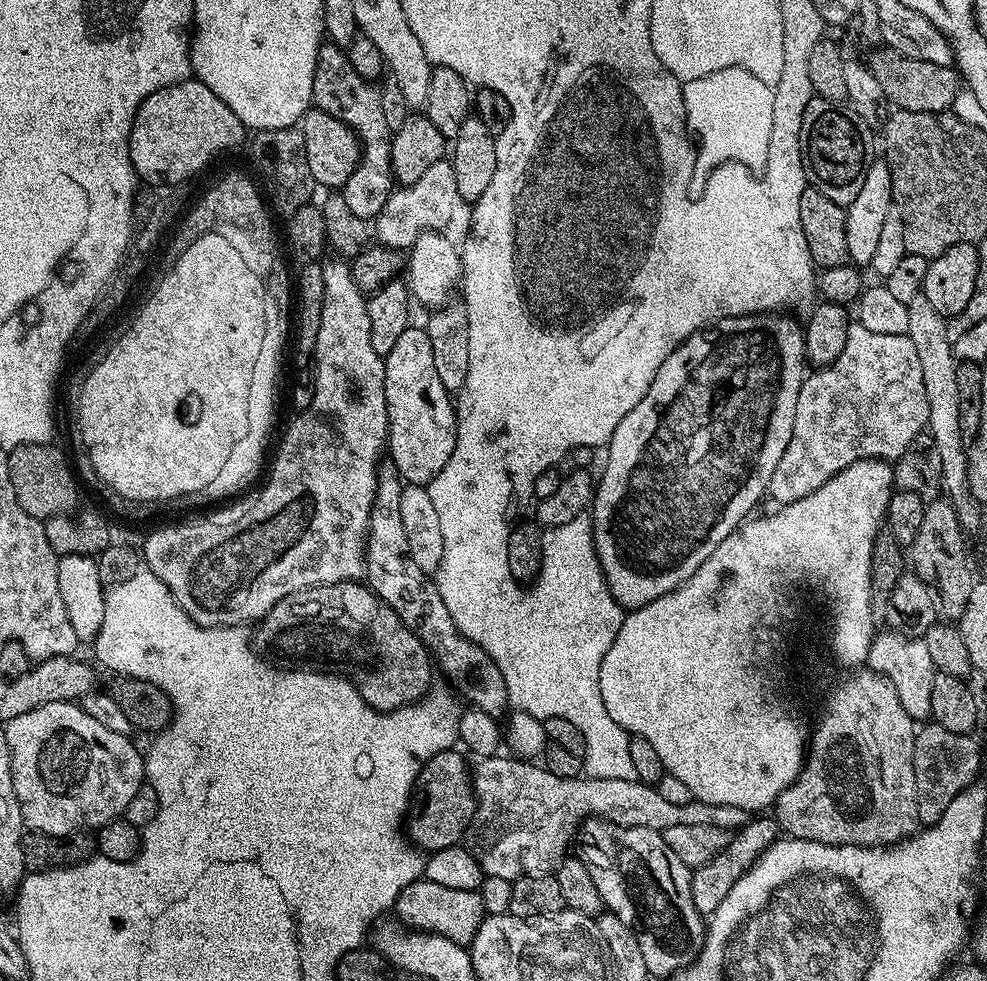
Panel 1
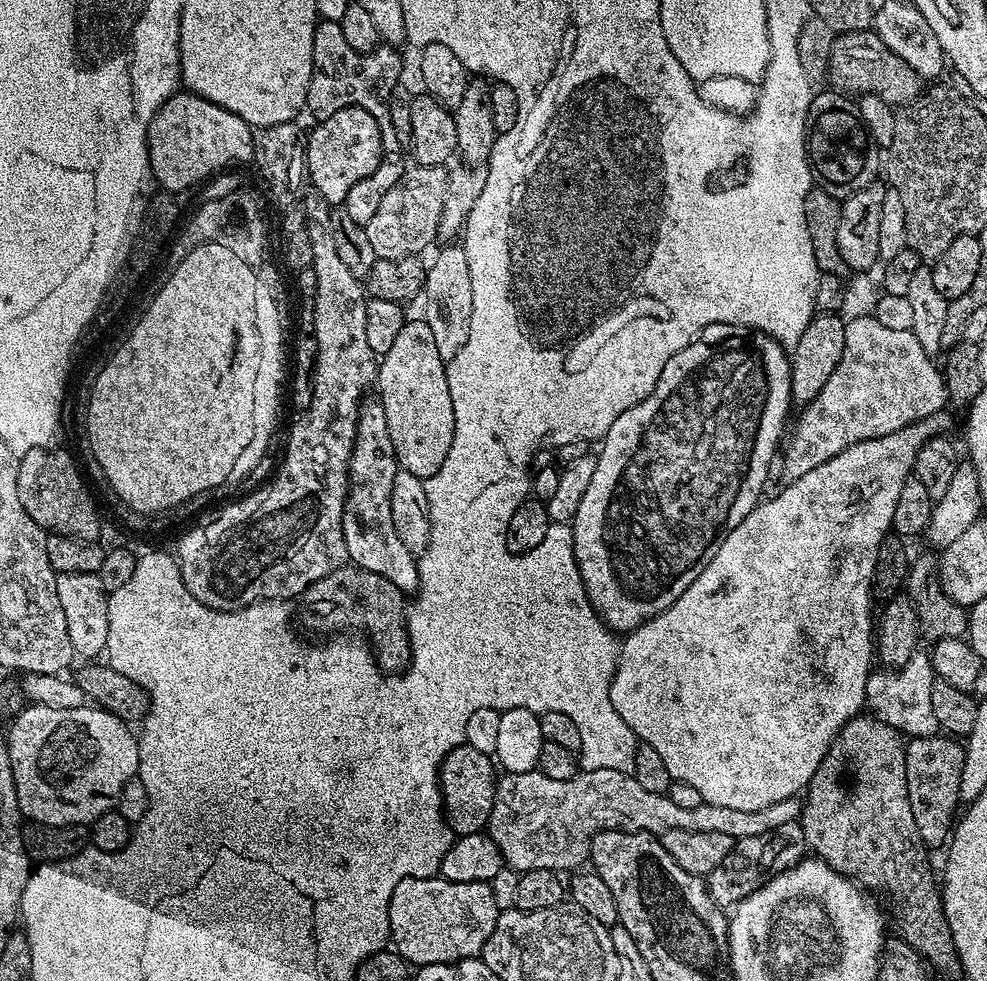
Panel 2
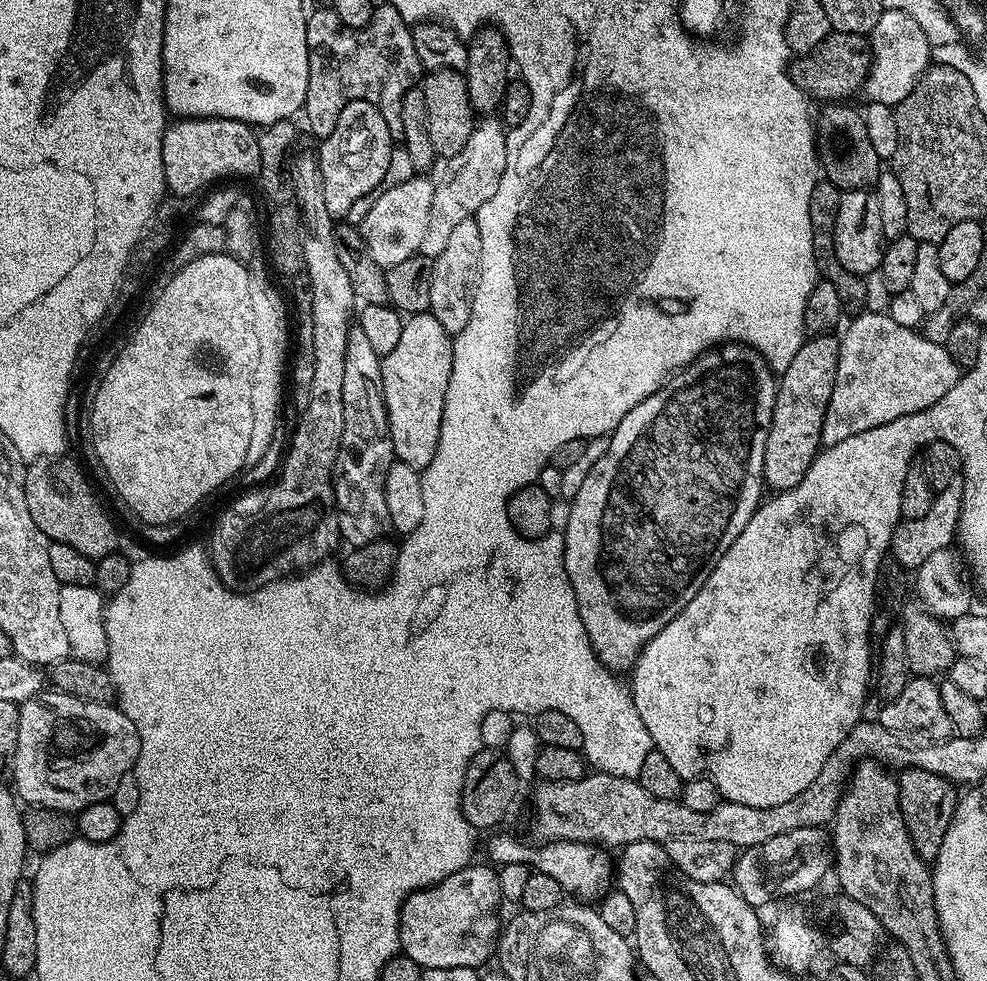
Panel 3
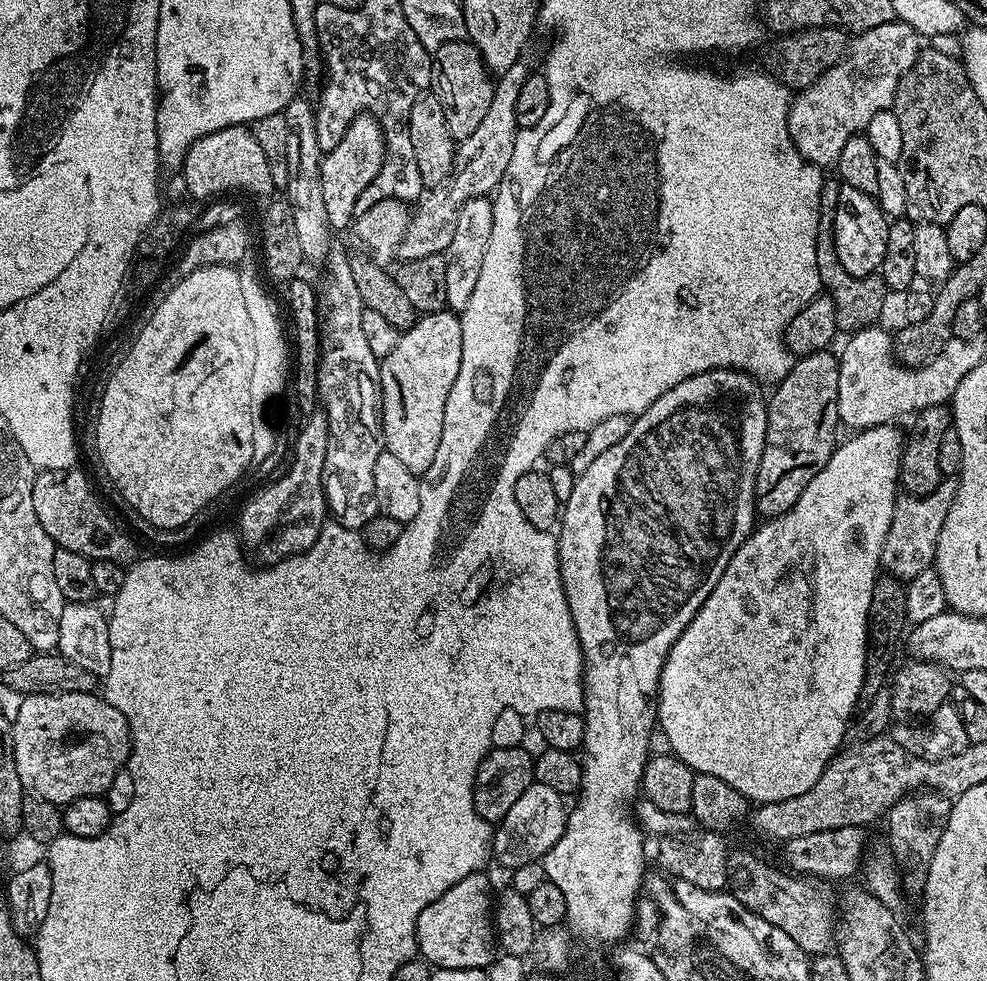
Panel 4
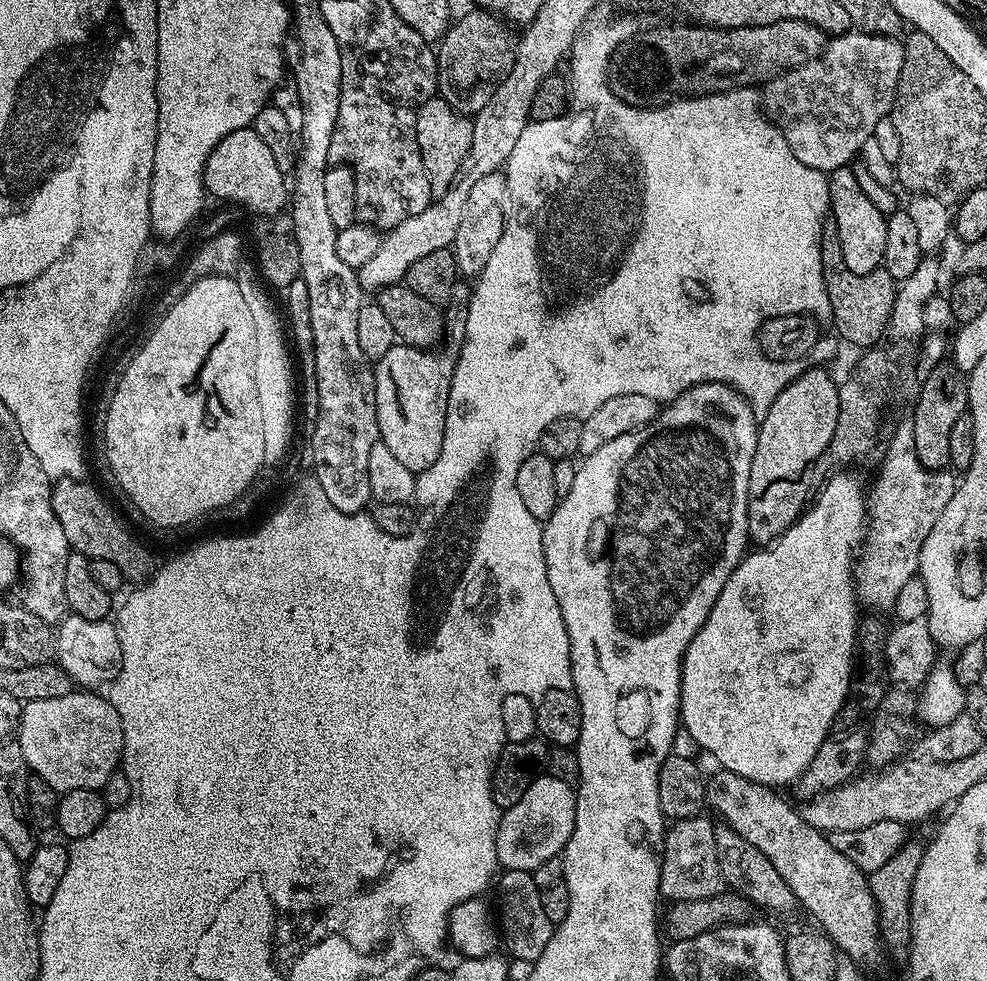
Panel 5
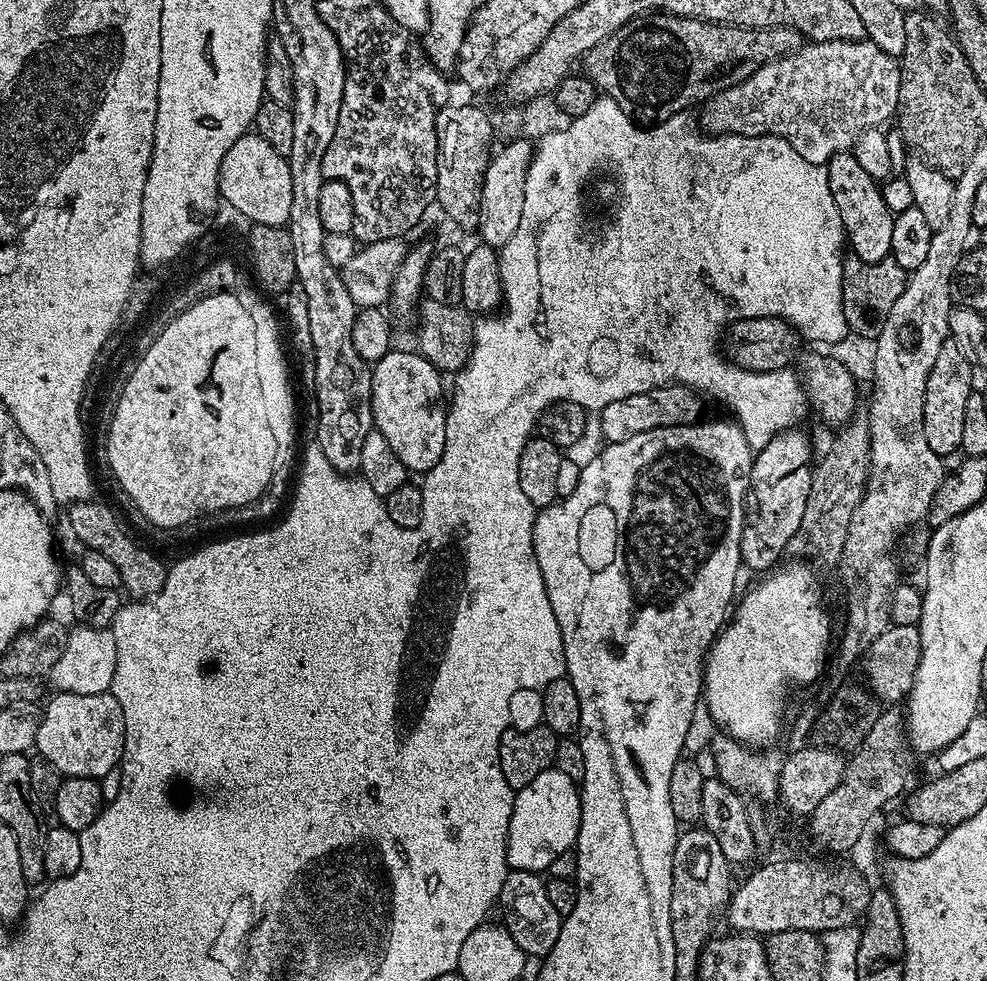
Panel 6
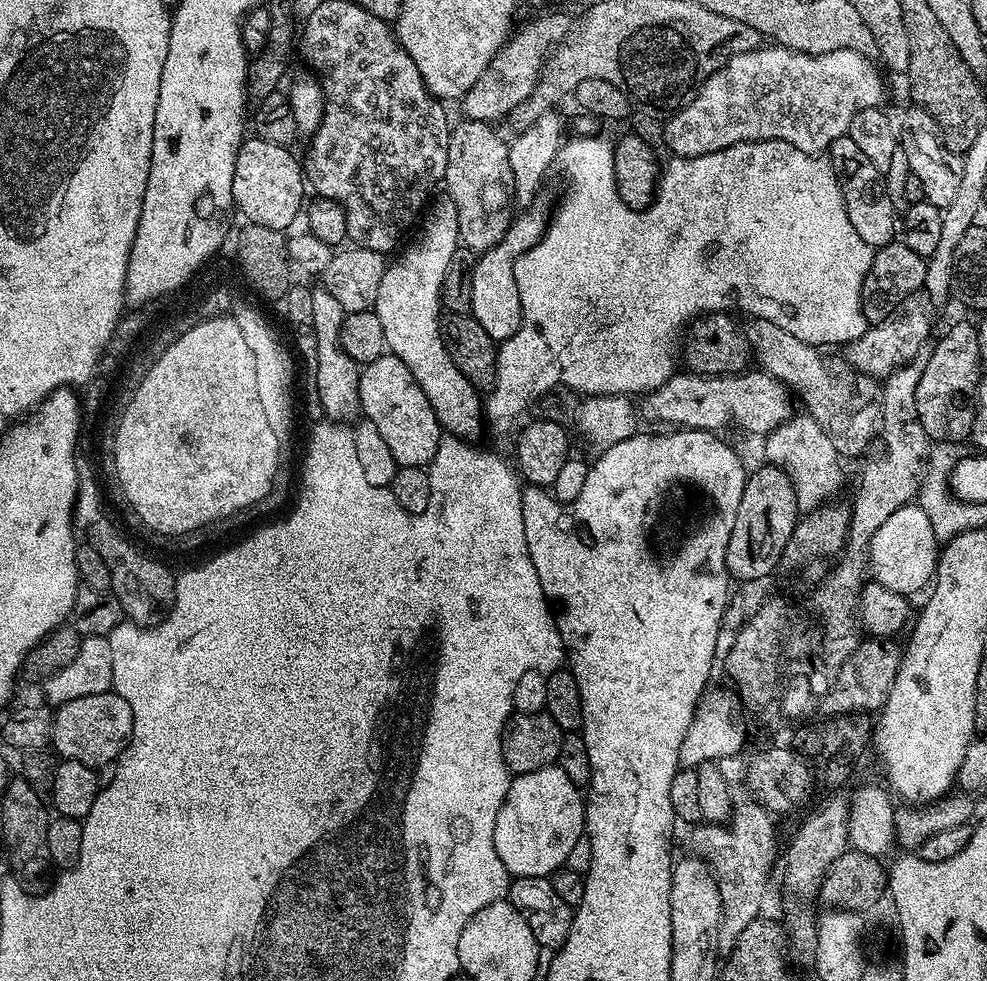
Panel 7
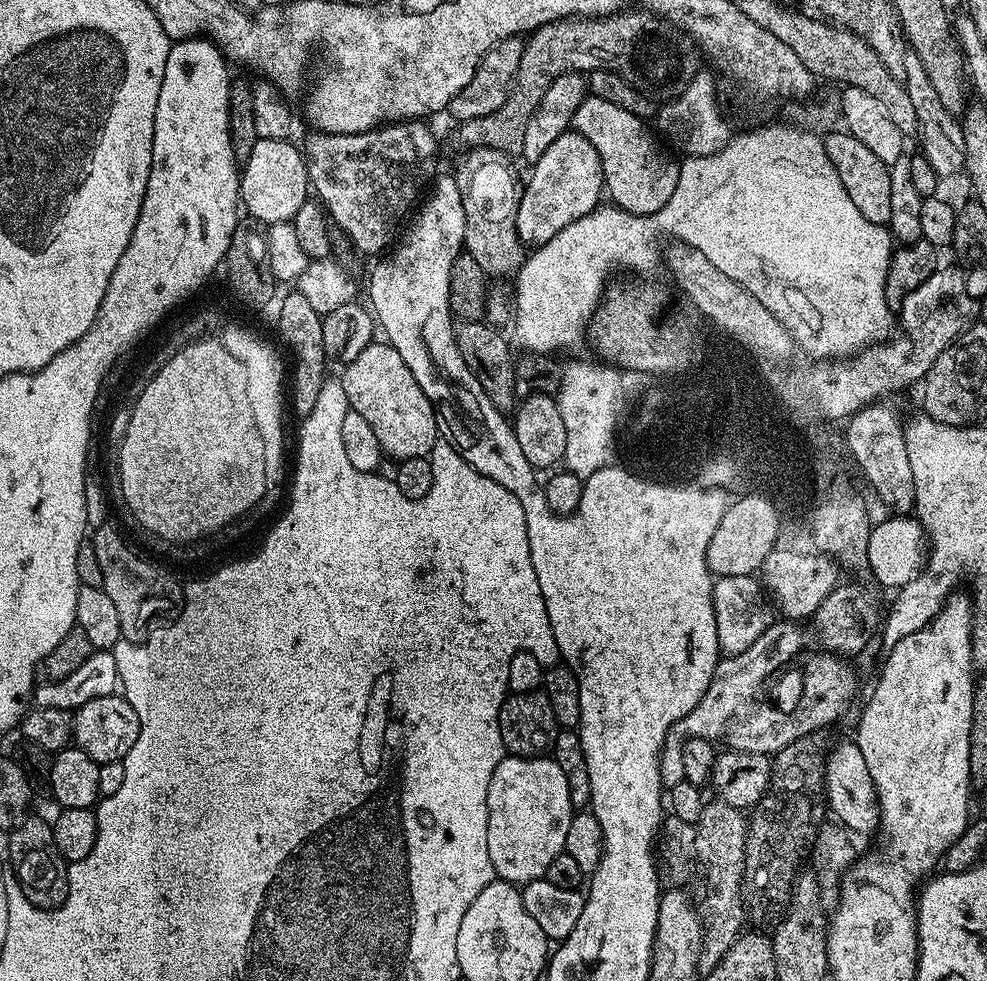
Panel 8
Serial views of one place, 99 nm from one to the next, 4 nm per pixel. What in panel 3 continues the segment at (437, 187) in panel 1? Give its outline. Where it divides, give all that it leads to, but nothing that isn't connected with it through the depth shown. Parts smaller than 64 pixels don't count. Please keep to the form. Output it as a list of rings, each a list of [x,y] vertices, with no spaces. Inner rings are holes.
[[[413,174],[398,186],[384,188],[376,196],[374,206],[366,210],[360,220],[358,231],[364,239],[364,248],[374,262],[385,270],[406,262],[406,258],[417,255],[426,234],[426,222],[430,216],[430,202],[434,202],[435,183],[424,174]]]

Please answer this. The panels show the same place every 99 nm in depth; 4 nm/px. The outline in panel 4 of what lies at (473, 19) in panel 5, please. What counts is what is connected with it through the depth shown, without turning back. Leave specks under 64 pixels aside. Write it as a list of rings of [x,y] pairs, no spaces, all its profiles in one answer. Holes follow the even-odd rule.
[[[467,39],[439,48],[432,61],[432,82],[437,89],[440,87],[438,95],[450,135],[456,142],[468,140],[478,130],[478,122],[482,122],[486,110],[490,110],[494,87],[493,73],[485,66],[478,49]]]

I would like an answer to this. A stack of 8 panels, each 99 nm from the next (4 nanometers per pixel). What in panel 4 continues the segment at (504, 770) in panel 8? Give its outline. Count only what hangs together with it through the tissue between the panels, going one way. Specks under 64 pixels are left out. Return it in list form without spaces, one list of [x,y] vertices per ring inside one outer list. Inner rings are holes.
[[[533,781],[532,785],[514,802],[510,811],[497,823],[492,837],[492,856],[506,870],[525,865],[526,862],[541,861],[551,846],[565,832],[568,808],[565,797],[550,786]]]

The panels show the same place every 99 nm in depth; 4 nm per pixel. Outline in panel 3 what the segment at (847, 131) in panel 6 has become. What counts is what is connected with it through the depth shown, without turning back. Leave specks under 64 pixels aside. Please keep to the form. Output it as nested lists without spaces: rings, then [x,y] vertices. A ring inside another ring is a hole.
[[[893,8],[881,11],[878,22],[870,34],[870,43],[872,65],[864,80],[863,95],[868,95],[867,99],[874,104],[898,105],[902,102],[902,98],[906,98],[906,94],[910,94],[910,90],[914,90],[914,86],[924,77],[924,71],[932,64],[932,45],[929,44],[926,34],[922,34],[922,26],[918,26],[918,22],[910,18],[910,14],[902,14],[902,10]]]

